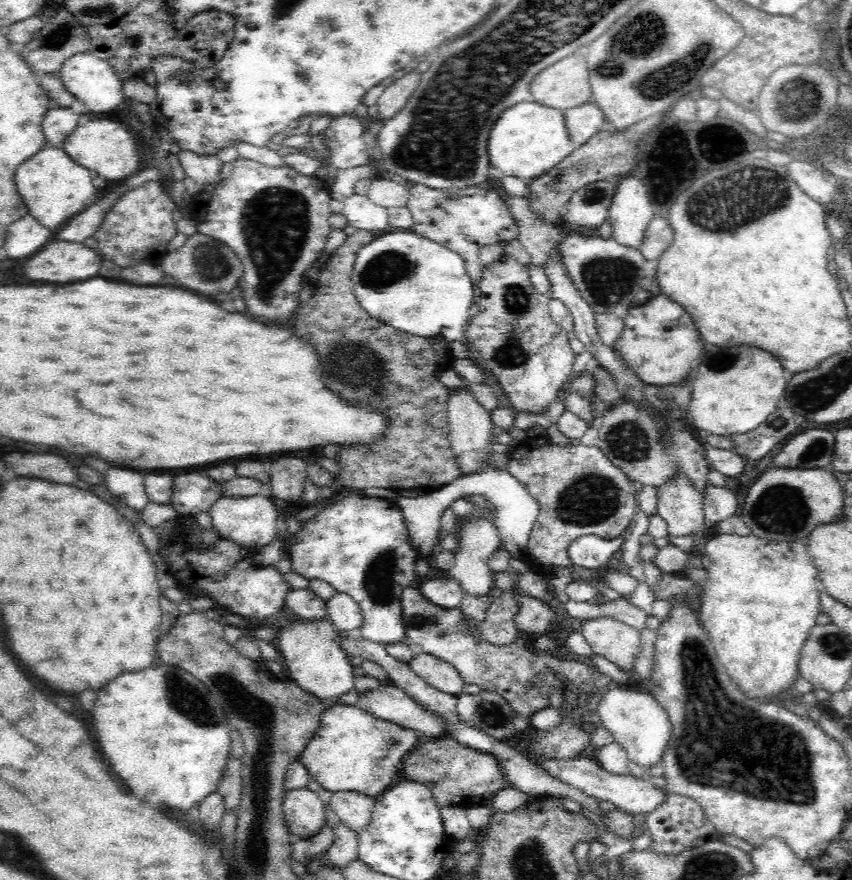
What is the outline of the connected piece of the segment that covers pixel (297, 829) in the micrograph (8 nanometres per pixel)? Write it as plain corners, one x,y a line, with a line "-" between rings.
307,787
287,790
283,798
285,825
298,838
311,838
326,824
325,804

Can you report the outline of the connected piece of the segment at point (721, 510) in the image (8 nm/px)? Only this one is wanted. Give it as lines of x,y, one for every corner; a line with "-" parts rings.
706,482
703,495
703,511
707,526
722,522
736,514
736,496
724,486
712,486

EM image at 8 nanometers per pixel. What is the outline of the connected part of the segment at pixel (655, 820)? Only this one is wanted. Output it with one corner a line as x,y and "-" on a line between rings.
672,791
666,792
665,799
652,812
647,813
645,822
648,834
654,839
649,849
658,854
682,854
686,850
704,846
717,835
717,830
696,800

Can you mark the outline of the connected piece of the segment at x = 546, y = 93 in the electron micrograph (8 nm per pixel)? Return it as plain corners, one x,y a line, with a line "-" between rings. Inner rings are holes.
572,54
542,70
532,82
532,102
562,112
589,103
593,98
585,54

